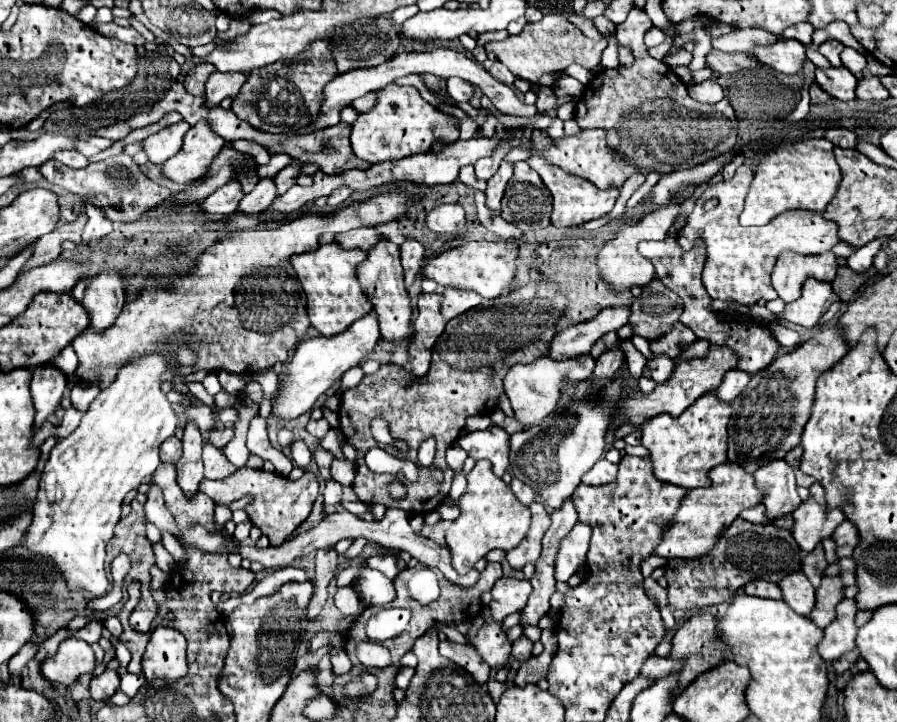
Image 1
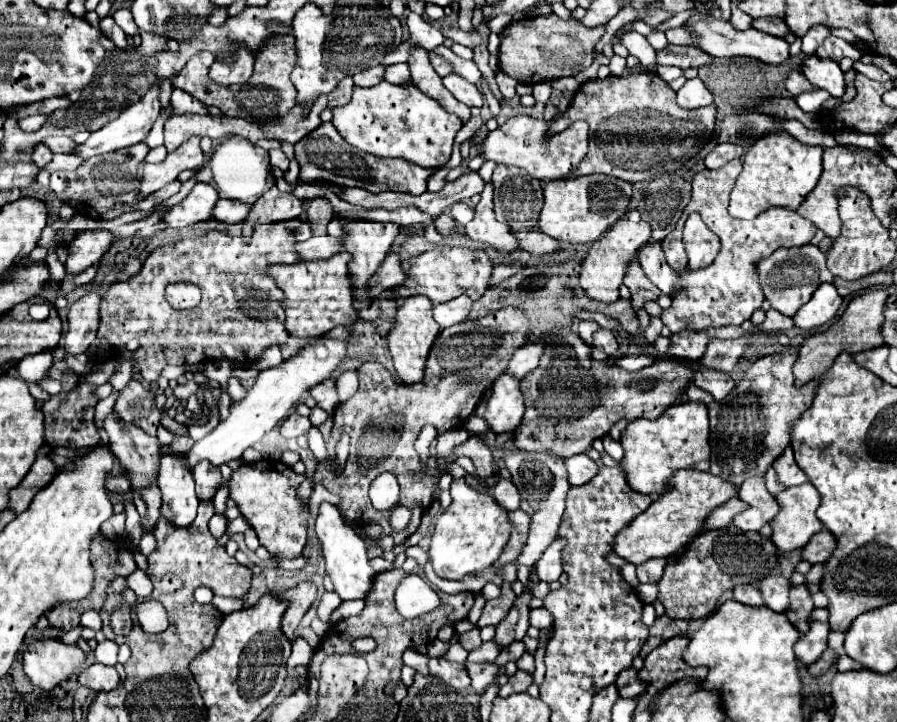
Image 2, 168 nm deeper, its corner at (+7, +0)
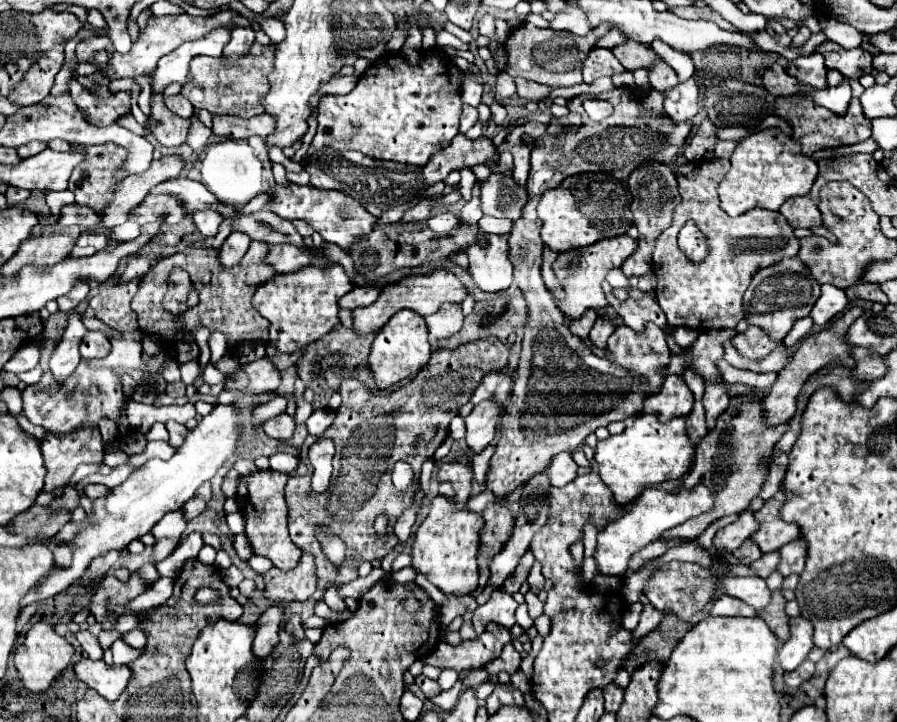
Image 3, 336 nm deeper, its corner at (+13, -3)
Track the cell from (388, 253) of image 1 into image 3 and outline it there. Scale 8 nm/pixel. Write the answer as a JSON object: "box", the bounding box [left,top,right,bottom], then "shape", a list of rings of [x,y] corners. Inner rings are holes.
{"box":[269,184,377,252],"shape":[[[293,184],[291,188],[277,188],[273,194],[275,198],[271,200],[269,208],[275,214],[279,214],[285,220],[295,220],[295,218],[307,220],[323,236],[323,240],[337,244],[345,252],[349,252],[359,238],[369,236],[377,224],[377,218],[373,214],[369,214],[357,200],[339,190],[317,190]]]}

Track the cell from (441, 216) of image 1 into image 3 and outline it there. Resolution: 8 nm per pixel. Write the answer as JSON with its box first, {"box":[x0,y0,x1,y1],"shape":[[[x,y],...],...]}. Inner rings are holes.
{"box":[427,212,459,232],"shape":[[[439,212],[439,214],[431,216],[427,220],[427,224],[435,232],[449,232],[451,228],[455,228],[459,224],[459,218],[455,214],[451,214],[451,212]]]}

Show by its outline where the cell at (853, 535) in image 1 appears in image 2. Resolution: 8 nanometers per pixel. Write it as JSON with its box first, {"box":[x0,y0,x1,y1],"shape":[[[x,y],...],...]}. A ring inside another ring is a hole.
{"box":[801,529,835,565],"shape":[[[821,529],[815,537],[809,539],[809,543],[805,545],[801,557],[803,557],[803,561],[809,561],[811,565],[825,563],[831,557],[833,549],[835,549],[835,541],[833,541],[831,533],[827,529]]]}

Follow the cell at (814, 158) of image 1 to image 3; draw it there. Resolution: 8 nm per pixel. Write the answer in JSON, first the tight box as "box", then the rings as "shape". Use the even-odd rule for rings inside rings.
{"box":[717,128,819,216],"shape":[[[765,128],[741,140],[735,148],[731,156],[731,170],[717,188],[721,208],[729,216],[741,216],[751,208],[779,210],[785,200],[807,194],[815,182],[817,172],[819,170],[813,156],[803,154],[795,140],[787,138],[779,128]]]}

